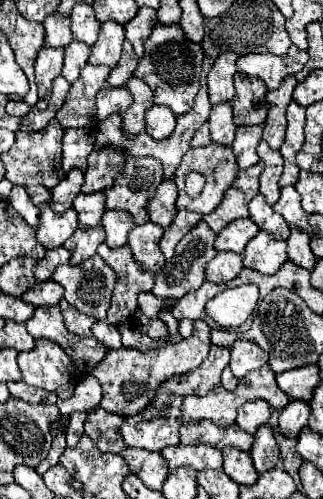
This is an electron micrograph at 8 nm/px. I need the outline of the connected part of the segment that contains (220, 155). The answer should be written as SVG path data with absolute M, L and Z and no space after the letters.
M207 145L207 147L189 149L185 157L189 157L195 171L205 175L207 183L203 193L197 199L191 199L185 193L179 193L177 207L207 215L223 201L223 193L231 187L233 179L237 177L235 155L231 149L223 149L219 145Z

